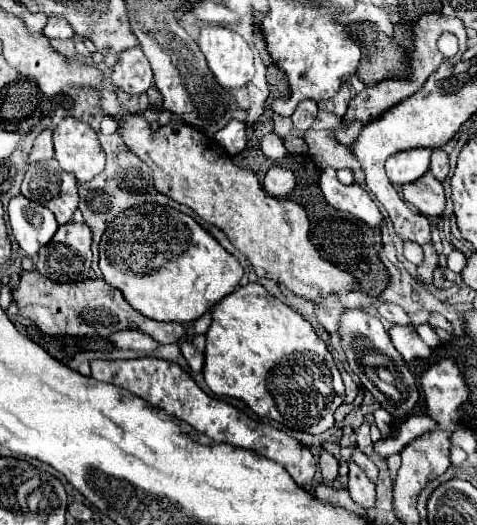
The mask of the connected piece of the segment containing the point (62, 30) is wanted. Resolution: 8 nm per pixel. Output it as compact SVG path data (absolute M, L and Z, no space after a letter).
M50 17L44 27L44 35L48 39L70 39L74 35L74 31L68 25L68 21L62 21L60 17Z

